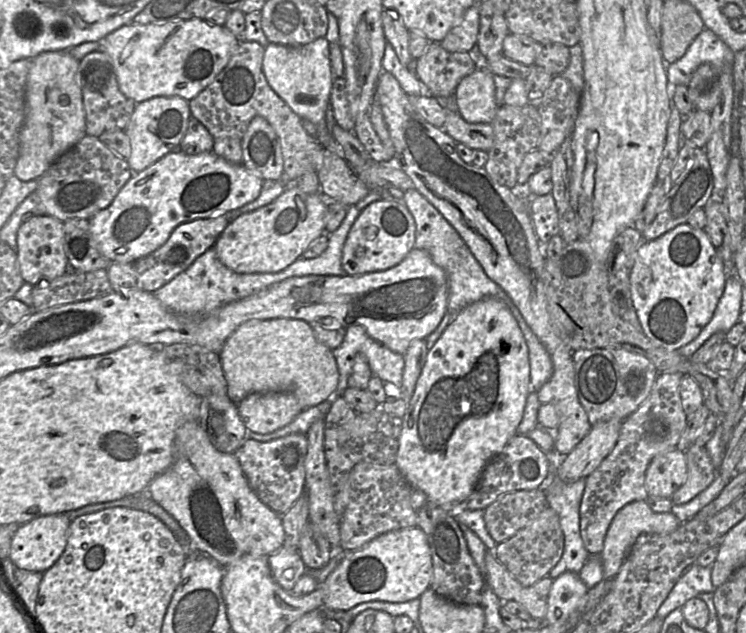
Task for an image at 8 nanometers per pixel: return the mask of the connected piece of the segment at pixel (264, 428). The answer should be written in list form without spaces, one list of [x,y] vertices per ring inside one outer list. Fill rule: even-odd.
[[[288,391],[250,394],[237,409],[246,428],[259,434],[286,426],[302,411],[296,396]]]

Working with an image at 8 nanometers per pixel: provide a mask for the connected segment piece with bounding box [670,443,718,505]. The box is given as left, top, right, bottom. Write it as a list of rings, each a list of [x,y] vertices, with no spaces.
[[[691,444],[685,451],[687,480],[670,498],[675,505],[689,502],[704,491],[718,475],[705,446]]]

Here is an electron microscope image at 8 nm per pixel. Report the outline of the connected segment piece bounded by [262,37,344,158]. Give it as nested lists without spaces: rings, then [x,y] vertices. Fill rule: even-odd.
[[[324,37],[300,46],[269,43],[265,47],[262,71],[269,86],[291,110],[301,119],[307,119],[315,125],[315,138],[323,148],[344,158],[342,147],[332,136],[326,121],[326,113],[330,108],[330,94],[334,82],[329,44]]]

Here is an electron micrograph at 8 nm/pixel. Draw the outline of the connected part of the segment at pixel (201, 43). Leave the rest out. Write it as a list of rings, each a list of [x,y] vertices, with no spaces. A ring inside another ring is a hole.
[[[191,19],[163,25],[127,24],[97,42],[112,61],[120,91],[140,103],[153,97],[181,97],[189,102],[224,69],[241,41],[224,26],[210,24],[204,19]]]

